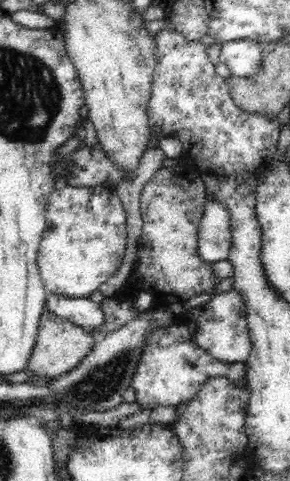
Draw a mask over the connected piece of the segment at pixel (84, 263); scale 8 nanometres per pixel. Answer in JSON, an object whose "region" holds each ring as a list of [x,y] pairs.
{"region":[[[57,186],[48,197],[46,230],[37,256],[38,270],[48,293],[89,298],[121,265],[126,250],[127,212],[112,189]]]}

